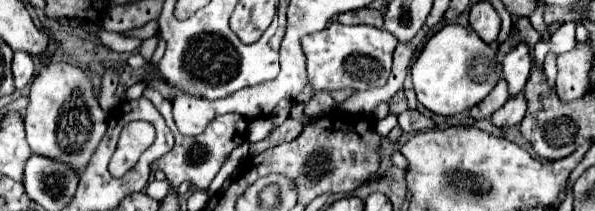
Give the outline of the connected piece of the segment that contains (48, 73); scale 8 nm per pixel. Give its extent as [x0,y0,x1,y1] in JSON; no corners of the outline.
[25,62,107,172]

